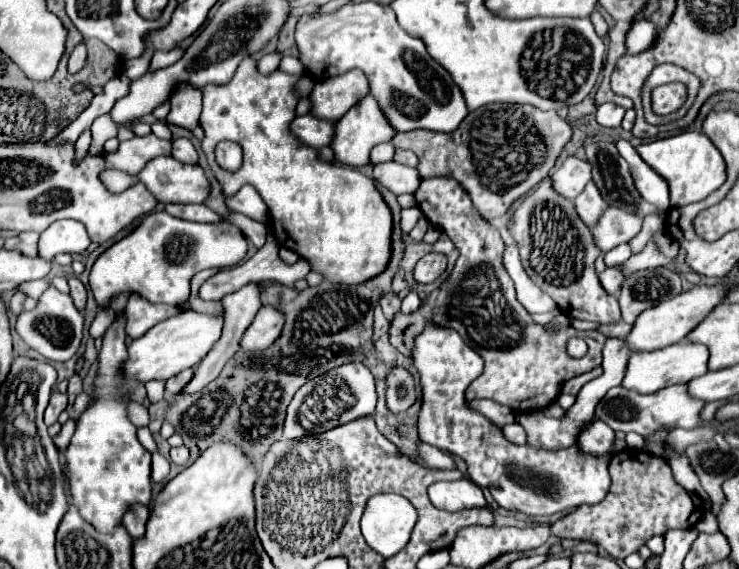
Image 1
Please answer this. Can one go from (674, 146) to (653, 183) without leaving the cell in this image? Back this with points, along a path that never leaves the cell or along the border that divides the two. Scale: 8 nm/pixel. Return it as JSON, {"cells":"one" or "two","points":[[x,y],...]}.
{"cells":"two","points":[[637,148],[642,160],[666,179],[669,186],[671,207]]}

